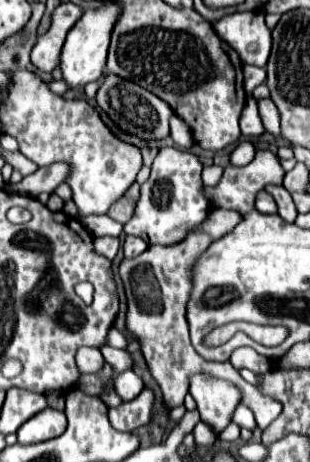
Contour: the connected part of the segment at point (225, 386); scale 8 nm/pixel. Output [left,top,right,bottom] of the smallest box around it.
[190,375,240,435]

